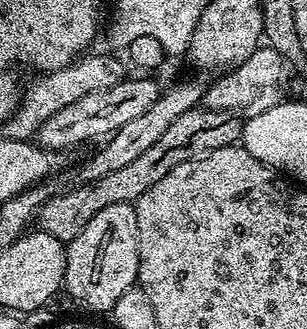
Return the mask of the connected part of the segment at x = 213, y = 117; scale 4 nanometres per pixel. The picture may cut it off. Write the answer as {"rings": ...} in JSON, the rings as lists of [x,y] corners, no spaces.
{"rings":[[[196,106],[190,108],[185,114],[181,114],[133,162],[127,163],[126,166],[120,166],[117,170],[112,170],[110,174],[105,174],[105,178],[97,178],[97,182],[92,184],[76,183],[75,188],[68,192],[63,190],[56,191],[54,196],[46,200],[39,211],[35,213],[34,223],[38,231],[49,234],[53,238],[69,242],[85,230],[86,224],[100,212],[105,210],[105,206],[117,206],[118,204],[129,204],[139,199],[153,182],[165,178],[173,166],[181,166],[181,162],[196,160],[199,156],[204,156],[207,152],[212,152],[218,148],[232,147],[243,135],[244,121],[232,112],[225,110],[213,110],[206,106]]]}

